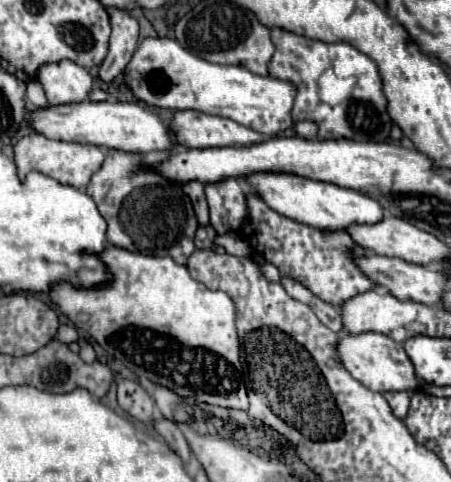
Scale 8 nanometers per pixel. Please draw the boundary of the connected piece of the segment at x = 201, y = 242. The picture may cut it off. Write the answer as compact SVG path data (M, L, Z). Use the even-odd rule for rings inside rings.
M199 226L197 234L195 234L195 246L197 246L199 250L201 250L201 248L211 248L215 236L217 236L217 232L215 232L211 226Z

